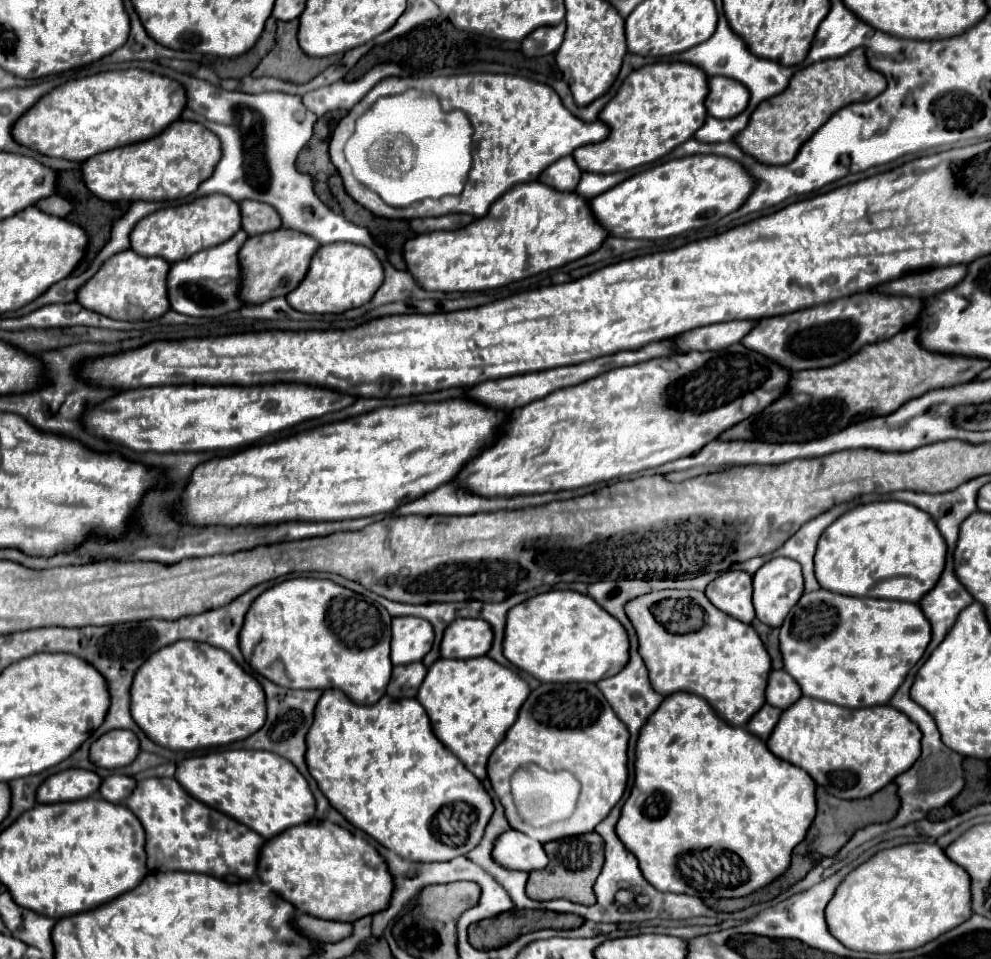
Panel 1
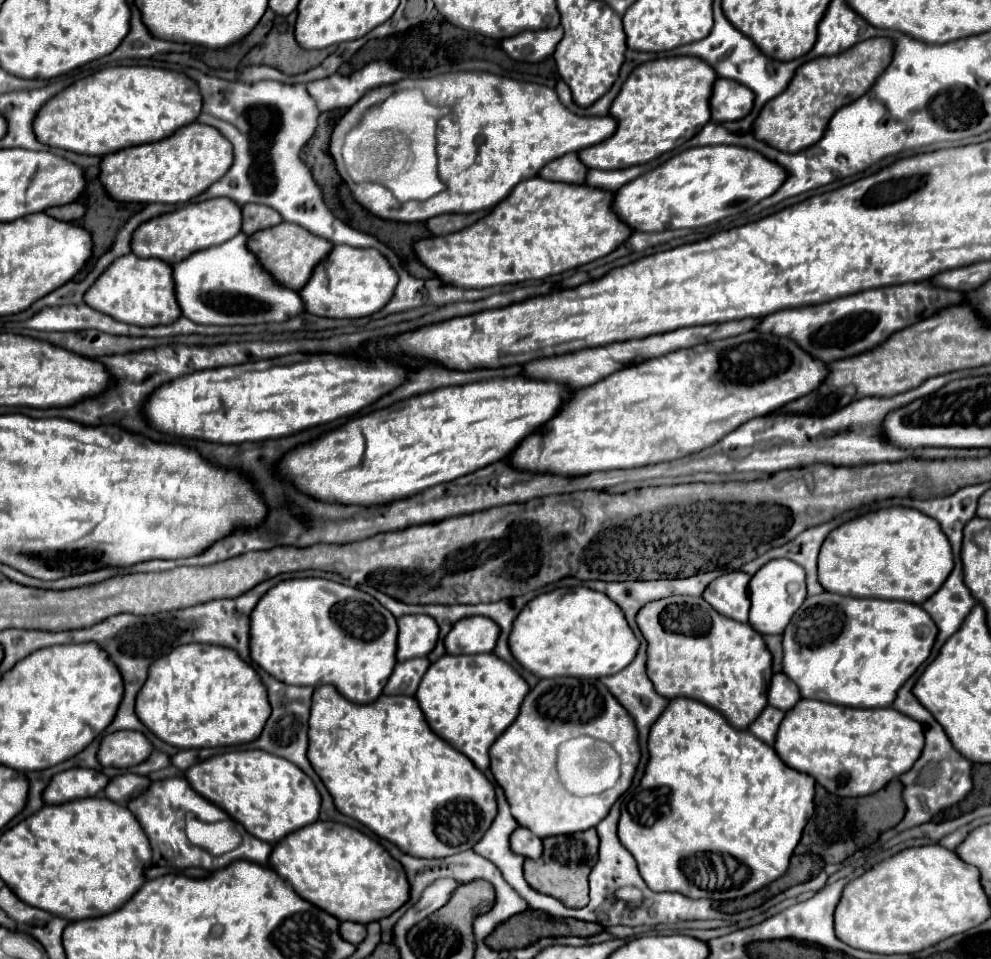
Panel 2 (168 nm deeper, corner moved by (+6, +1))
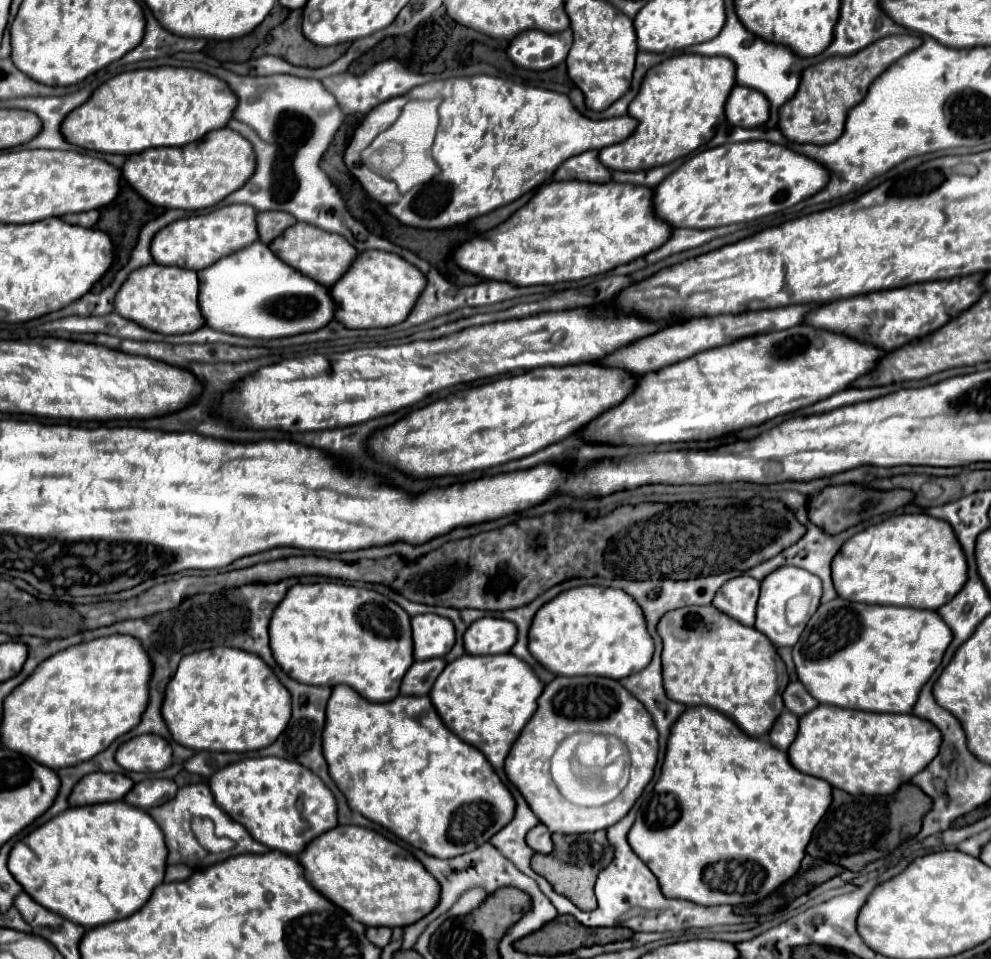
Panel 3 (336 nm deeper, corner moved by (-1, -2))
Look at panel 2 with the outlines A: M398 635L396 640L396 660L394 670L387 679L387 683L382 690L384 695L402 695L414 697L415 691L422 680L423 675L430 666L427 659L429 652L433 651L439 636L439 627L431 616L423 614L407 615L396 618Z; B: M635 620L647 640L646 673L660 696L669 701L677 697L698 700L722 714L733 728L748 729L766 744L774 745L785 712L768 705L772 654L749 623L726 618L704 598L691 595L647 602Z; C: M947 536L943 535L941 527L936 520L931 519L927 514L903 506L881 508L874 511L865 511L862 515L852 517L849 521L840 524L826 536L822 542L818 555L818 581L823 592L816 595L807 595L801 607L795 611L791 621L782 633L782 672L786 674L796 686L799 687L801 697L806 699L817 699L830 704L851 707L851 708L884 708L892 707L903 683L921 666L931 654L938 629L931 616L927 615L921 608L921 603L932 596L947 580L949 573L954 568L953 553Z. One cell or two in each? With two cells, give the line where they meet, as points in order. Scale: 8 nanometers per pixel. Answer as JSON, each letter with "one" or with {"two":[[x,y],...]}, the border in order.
{"A":{"two":[[425,657],[419,656],[398,662]]},"B":{"two":[[767,704],[756,716],[748,728]]},"C":{"two":[[824,591],[852,595],[854,597],[878,597],[910,601],[920,605]]}}

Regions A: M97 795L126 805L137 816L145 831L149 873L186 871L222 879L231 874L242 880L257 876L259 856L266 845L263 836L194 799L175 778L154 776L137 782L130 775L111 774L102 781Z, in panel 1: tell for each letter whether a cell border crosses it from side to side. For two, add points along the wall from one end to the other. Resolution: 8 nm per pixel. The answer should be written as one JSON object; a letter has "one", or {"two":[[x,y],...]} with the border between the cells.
{"A":{"two":[[138,782],[124,800],[124,803]]}}

